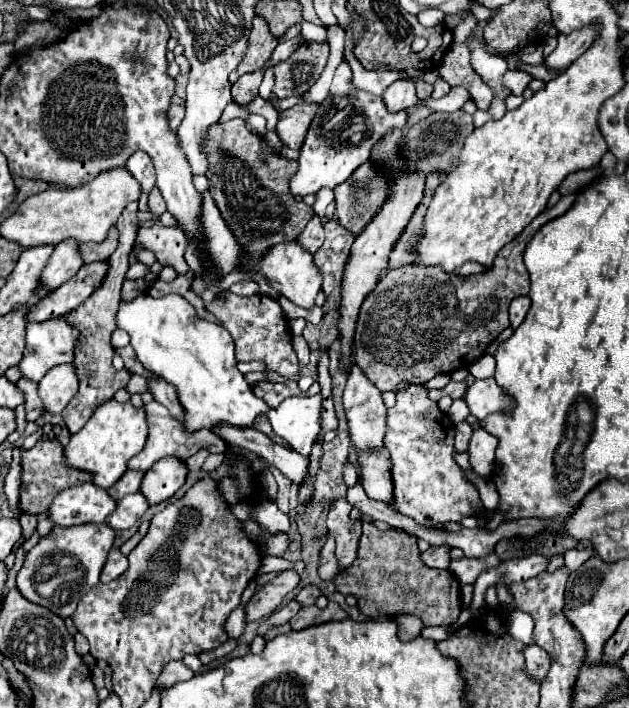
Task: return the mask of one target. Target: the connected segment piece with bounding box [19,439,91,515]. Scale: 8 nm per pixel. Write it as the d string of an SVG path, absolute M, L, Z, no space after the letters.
M39 439L35 447L21 449L21 487L19 487L19 509L23 513L41 515L47 511L53 497L57 497L63 489L81 485L85 481L91 481L89 473L69 469L63 463L63 447L53 439Z

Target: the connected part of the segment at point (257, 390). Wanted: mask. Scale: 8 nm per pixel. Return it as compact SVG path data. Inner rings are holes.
M259 381L259 383L255 383L253 393L255 393L257 397L261 397L269 407L277 407L277 405L279 405L281 401L285 401L287 397L319 393L319 385L315 383L315 385L311 387L311 391L309 391L309 393L303 393L303 391L299 391L299 387L297 387L297 383L295 383L295 381L279 381L279 383Z

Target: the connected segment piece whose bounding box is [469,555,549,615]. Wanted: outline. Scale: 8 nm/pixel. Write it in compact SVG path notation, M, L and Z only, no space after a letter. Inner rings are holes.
M527 555L527 557L519 557L519 559L507 559L501 561L497 567L483 571L477 581L475 581L475 593L473 593L473 601L471 601L471 611L475 615L481 613L483 609L483 595L487 591L487 587L494 585L508 586L514 582L521 583L527 581L539 573L543 573L549 565L549 557L545 555Z

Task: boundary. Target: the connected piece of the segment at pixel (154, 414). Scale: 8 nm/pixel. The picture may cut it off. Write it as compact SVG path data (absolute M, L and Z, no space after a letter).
M151 401L145 405L145 415L147 415L147 427L149 427L149 435L147 435L147 443L143 447L141 453L137 453L135 457L129 459L129 469L133 471L147 471L151 469L151 465L163 457L175 457L179 461L187 461L191 455L195 455L199 449L207 449L209 453L225 453L227 445L221 437L217 437L215 433L201 429L197 433L187 433L183 429L183 425L179 421L175 421L171 417L171 413L167 413L167 409L163 405L159 405L157 401Z

